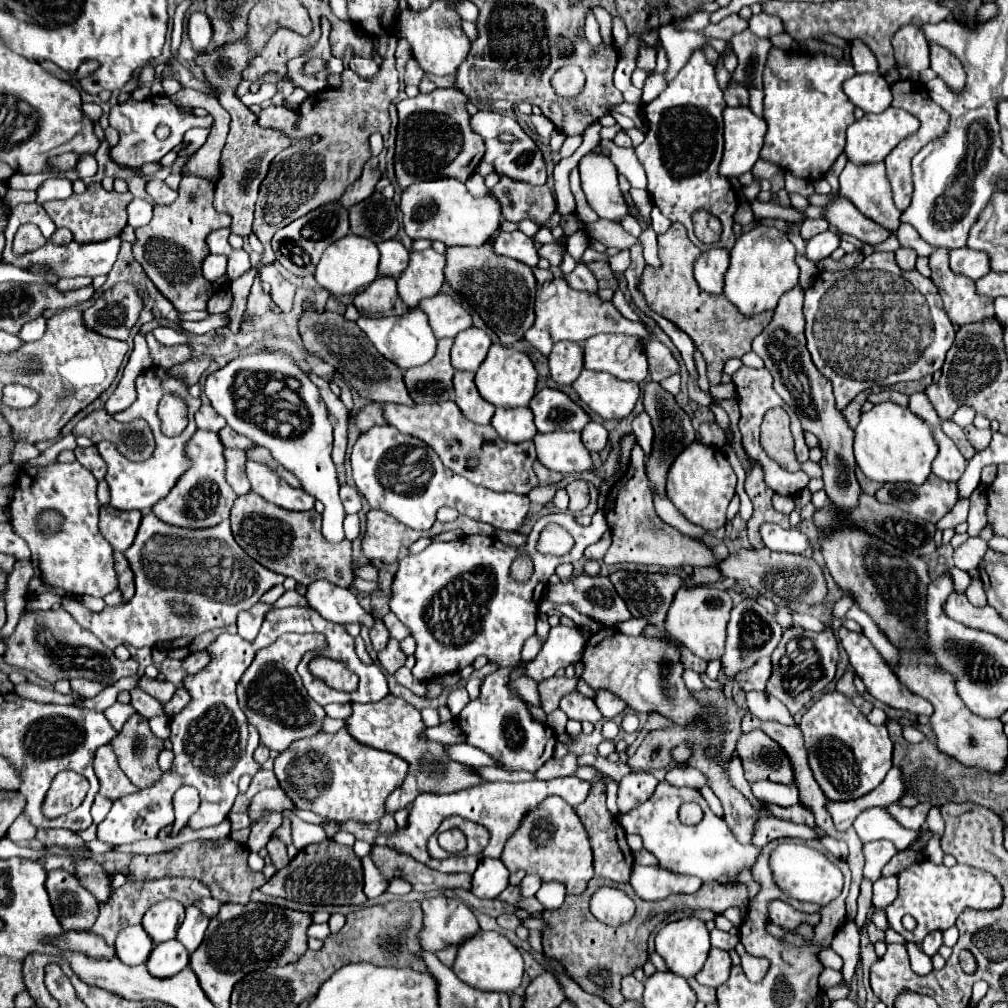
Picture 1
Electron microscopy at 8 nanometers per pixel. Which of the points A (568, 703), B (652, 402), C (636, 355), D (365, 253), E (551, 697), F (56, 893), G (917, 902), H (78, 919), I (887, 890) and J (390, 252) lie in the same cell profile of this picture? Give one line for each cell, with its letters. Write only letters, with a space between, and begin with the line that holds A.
A
B
C
D
E
F H
G
I
J

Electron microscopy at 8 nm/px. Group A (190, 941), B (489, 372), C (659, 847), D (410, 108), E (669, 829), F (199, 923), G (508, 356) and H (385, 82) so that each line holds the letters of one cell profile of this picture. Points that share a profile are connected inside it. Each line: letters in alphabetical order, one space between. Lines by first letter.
A F
B G
C E
D
H

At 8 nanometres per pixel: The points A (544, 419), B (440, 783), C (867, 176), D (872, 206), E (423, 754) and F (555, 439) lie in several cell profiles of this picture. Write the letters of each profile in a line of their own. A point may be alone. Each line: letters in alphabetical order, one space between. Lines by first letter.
A
B E
C D
F

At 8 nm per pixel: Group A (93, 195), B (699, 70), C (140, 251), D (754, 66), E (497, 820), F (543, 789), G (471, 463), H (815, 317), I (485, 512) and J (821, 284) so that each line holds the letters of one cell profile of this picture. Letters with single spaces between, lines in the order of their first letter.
A
B
C
D
E F
G
H J
I

